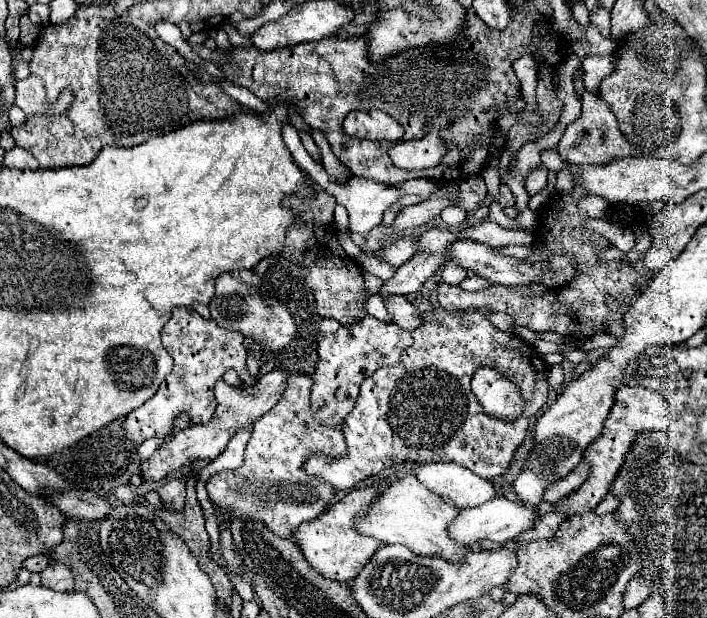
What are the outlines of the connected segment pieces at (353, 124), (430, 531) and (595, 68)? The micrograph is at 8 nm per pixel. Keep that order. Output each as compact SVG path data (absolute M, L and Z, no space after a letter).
M349 112L343 120L343 130L349 136L367 138L367 140L401 140L403 128L385 112Z
M403 478L387 488L377 502L371 504L365 518L357 522L359 532L369 534L383 544L403 544L417 556L431 556L431 558L445 558L447 562L463 562L465 560L465 546L449 536L449 522L457 518L459 508L443 502L437 494L429 488L421 486L417 478Z
M587 56L582 60L584 70L583 82L586 91L591 94L599 94L601 80L613 72L615 56Z

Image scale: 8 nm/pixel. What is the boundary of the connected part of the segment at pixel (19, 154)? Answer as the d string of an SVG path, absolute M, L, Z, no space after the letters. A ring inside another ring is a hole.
M13 148L5 154L5 166L7 168L17 168L17 170L37 170L39 164L37 160L23 148Z

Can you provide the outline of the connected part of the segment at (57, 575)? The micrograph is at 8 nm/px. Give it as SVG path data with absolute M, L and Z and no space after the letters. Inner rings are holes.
M49 564L41 572L41 578L43 578L43 586L47 586L51 590L59 590L59 592L73 590L73 586L75 586L73 572L65 564Z

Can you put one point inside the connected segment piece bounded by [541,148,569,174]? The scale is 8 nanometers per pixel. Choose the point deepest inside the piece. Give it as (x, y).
(550, 159)

